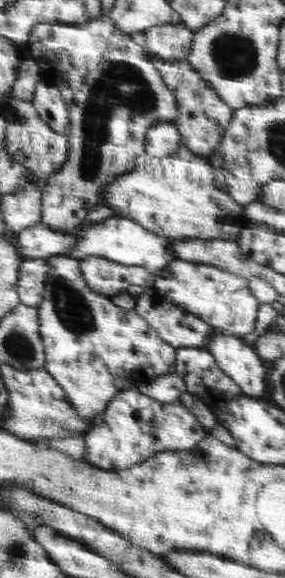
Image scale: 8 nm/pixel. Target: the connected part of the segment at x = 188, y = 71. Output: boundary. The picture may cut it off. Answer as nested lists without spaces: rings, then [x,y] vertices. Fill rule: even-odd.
[[[150,55],[150,61],[160,72],[166,87],[177,101],[178,116],[175,125],[180,132],[182,143],[190,151],[207,158],[222,142],[224,130],[229,127],[235,109],[226,105],[209,86],[207,79],[202,79],[185,59],[166,61]]]

